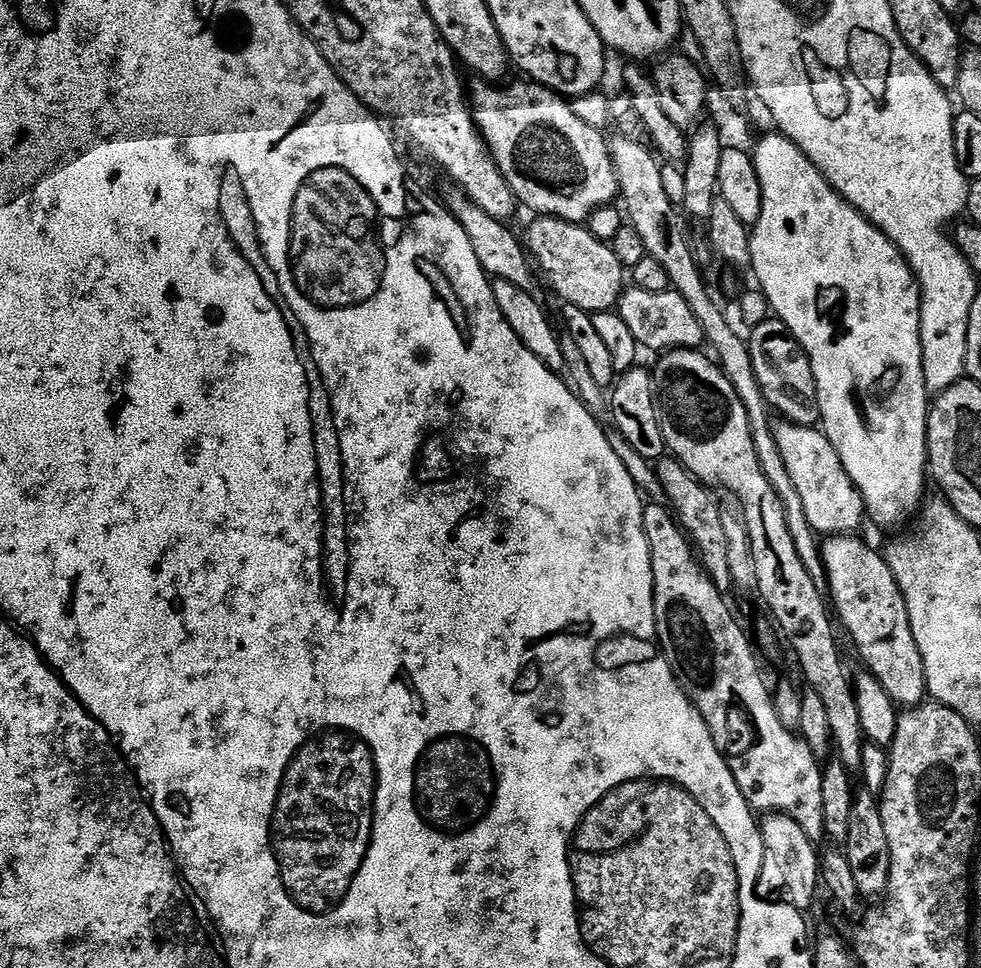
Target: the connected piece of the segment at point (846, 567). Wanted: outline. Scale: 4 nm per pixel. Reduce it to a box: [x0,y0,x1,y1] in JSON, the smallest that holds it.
[820,534,926,708]

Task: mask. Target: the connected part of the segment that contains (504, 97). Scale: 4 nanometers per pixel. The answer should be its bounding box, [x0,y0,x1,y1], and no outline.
[470,82,620,224]

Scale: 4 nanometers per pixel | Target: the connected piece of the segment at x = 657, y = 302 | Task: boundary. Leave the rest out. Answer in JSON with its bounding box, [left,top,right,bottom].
[618,287,705,354]

